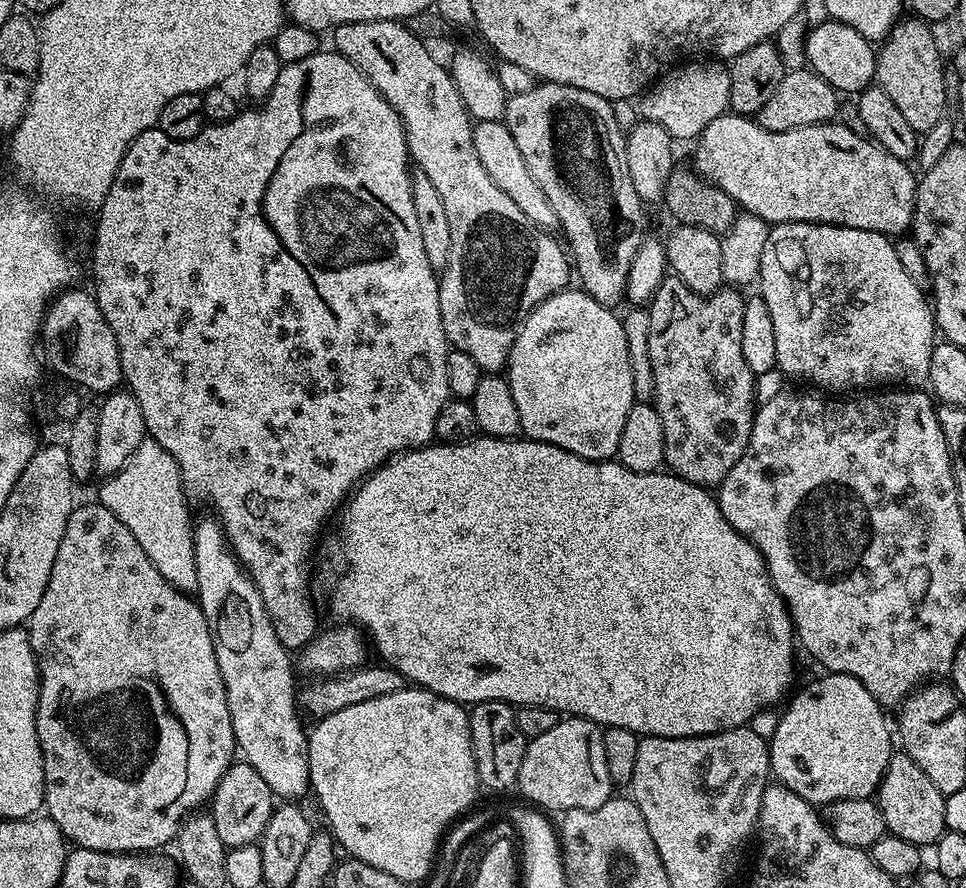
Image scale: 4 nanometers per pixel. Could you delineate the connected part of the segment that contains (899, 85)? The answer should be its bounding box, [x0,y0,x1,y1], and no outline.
[875,18,948,134]

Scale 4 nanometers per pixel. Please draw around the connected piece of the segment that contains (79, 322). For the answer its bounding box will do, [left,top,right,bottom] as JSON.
[42,286,124,394]

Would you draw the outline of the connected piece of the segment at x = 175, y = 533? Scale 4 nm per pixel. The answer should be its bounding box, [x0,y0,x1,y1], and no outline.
[98,438,198,593]

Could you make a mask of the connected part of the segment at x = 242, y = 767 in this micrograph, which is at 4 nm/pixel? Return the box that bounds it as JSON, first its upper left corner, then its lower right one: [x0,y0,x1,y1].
[210,762,274,849]

